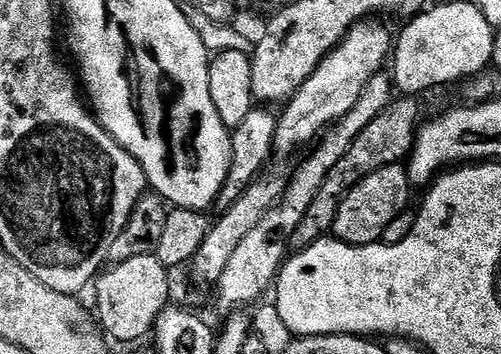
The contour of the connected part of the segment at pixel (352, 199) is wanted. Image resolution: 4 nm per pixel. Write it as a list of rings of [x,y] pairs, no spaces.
[[[404,163],[386,165],[370,173],[365,179],[358,181],[358,185],[354,185],[354,189],[350,189],[350,193],[346,193],[346,197],[340,200],[338,217],[334,217],[331,234],[355,247],[381,242],[390,221],[394,221],[394,217],[398,217],[403,211],[409,210],[408,198],[412,192],[414,186]]]

